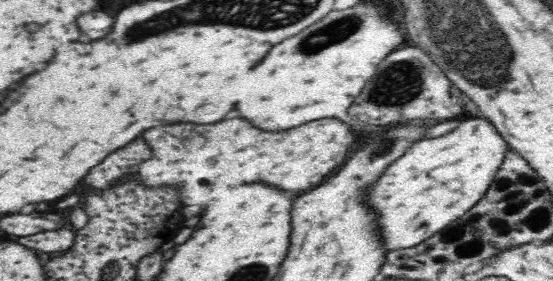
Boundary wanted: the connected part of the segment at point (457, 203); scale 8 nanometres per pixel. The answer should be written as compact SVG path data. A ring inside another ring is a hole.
M481 117L461 121L455 130L437 138L424 139L411 146L406 154L393 161L385 174L375 180L377 184L369 188L371 207L381 216L381 226L385 232L385 242L389 250L403 249L418 245L427 238L446 228L451 222L461 218L487 194L495 174L499 172L509 146L505 138L496 130L491 121Z

